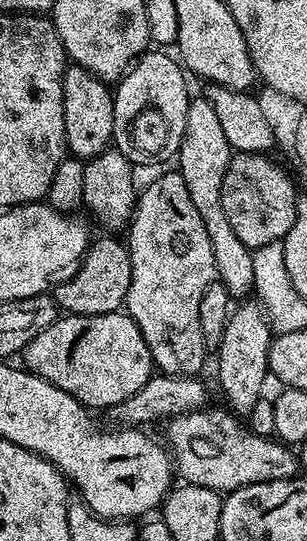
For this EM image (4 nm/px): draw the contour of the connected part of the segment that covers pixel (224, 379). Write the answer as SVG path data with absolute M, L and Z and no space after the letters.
M247 299L232 308L231 318L227 321L225 327L225 335L221 339L217 350L217 356L219 356L219 385L223 388L223 397L227 400L225 405L230 412L236 415L251 413L253 407L257 407L259 398L264 396L263 384L269 381L267 364L269 363L269 349L272 340L271 322L267 320L267 315L263 312L263 306L259 304L258 300Z

